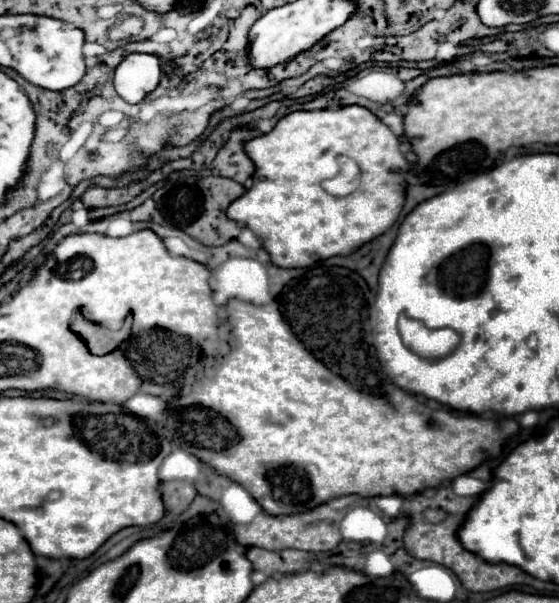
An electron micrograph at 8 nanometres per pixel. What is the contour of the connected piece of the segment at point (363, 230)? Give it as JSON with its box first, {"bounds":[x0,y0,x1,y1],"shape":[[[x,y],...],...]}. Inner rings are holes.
{"bounds":[227,105,409,267],"shape":[[[361,105],[323,111],[293,111],[281,117],[271,133],[243,143],[247,157],[255,165],[253,185],[227,207],[227,217],[249,227],[261,239],[263,249],[271,255],[271,261],[277,267],[309,267],[315,261],[349,255],[359,245],[387,231],[403,209],[405,193],[401,173],[405,173],[409,163],[399,145],[397,135]],[[339,155],[351,157],[361,169],[361,185],[347,197],[333,197],[321,187],[321,181],[331,177],[333,161]]]}

